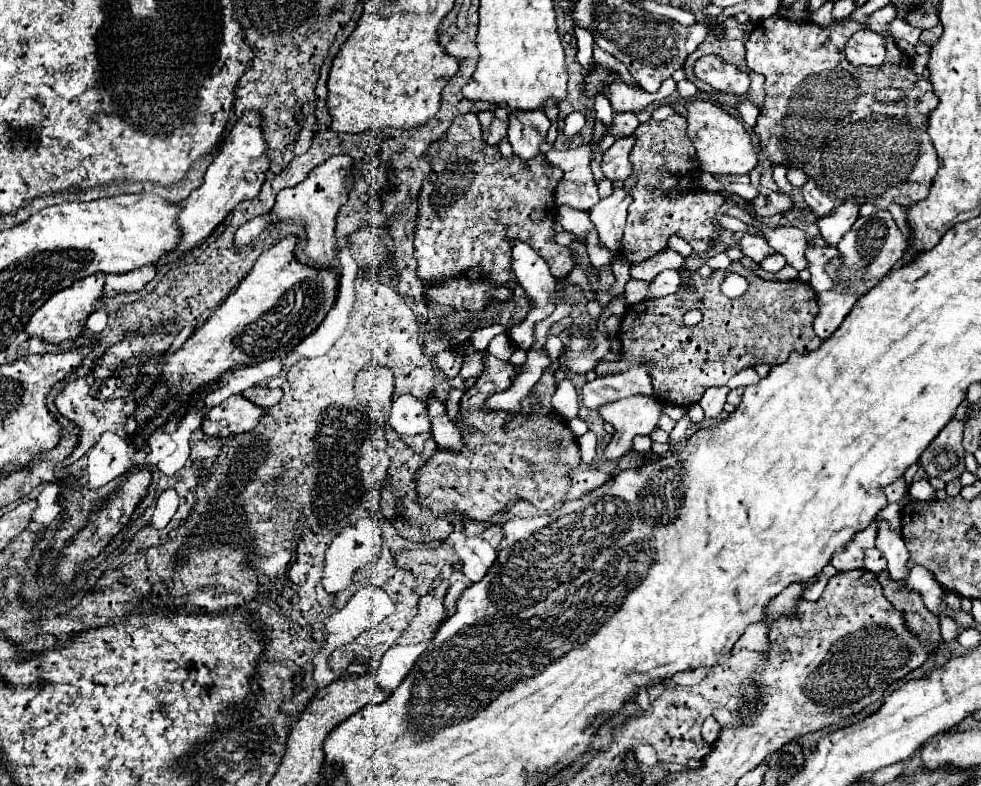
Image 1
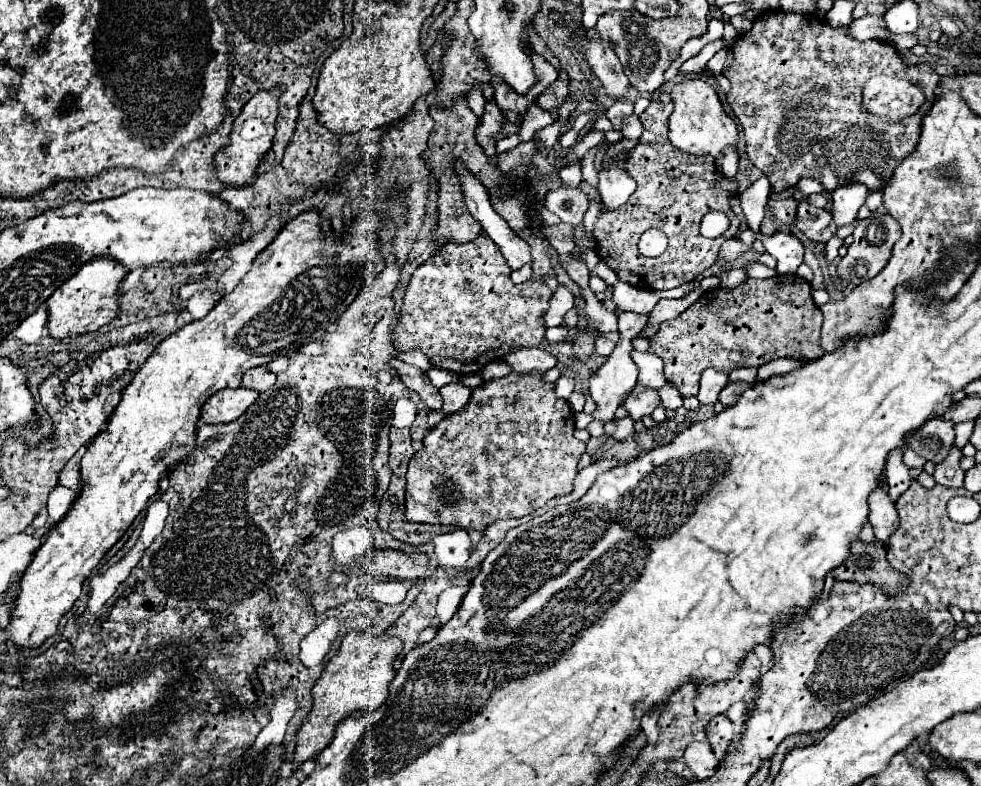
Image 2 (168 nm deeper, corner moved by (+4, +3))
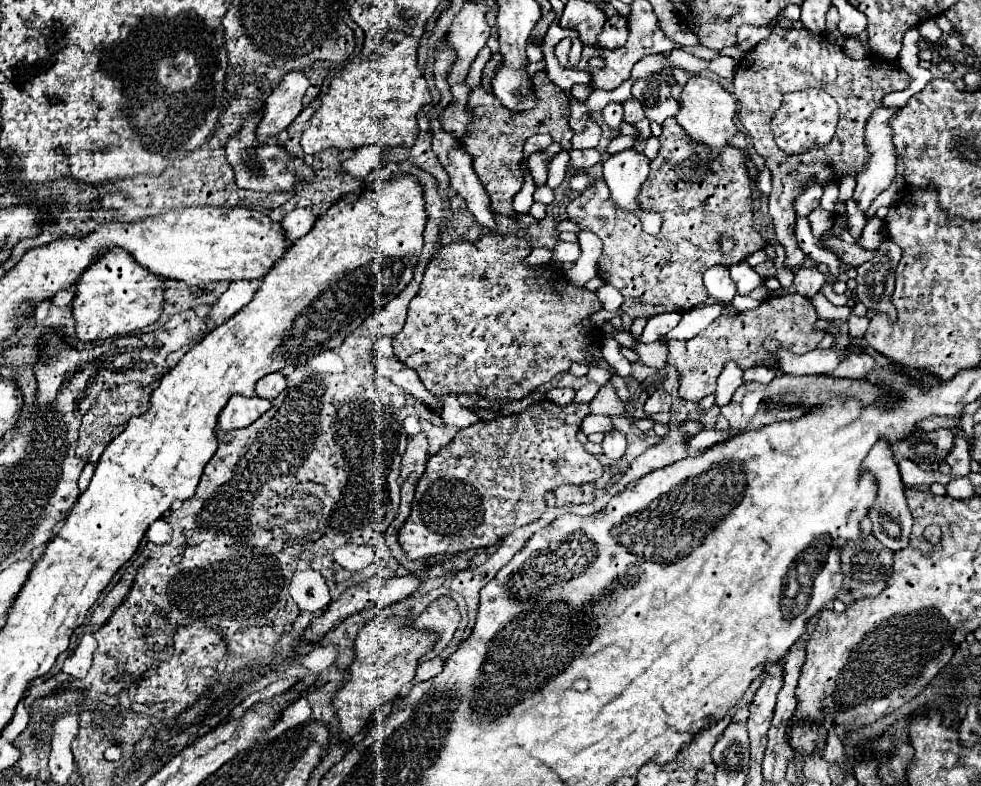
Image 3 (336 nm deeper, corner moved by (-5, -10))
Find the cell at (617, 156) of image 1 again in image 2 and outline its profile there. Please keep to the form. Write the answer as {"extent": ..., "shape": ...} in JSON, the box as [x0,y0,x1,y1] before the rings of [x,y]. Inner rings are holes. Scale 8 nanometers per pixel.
{"extent":[622,114,642,140],"shape":[[[630,114],[630,118],[626,118],[626,122],[622,122],[622,134],[624,138],[630,140],[638,140],[642,134],[642,122],[636,114]]]}

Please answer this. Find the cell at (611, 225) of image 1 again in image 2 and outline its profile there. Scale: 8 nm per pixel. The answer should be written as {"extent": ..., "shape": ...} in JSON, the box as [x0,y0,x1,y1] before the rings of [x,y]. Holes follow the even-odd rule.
{"extent":[598,152,636,210],"shape":[[[618,152],[600,166],[598,192],[604,200],[606,210],[616,210],[636,190],[636,182],[628,176],[626,168],[622,166],[626,160],[628,160],[628,152]]]}

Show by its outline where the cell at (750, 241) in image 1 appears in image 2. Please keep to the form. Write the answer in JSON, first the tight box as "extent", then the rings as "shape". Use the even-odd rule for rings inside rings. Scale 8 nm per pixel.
{"extent":[718,238,750,262],"shape":[[[732,238],[732,240],[726,240],[722,246],[720,246],[720,252],[718,252],[718,260],[720,262],[730,262],[734,258],[738,258],[740,254],[744,254],[746,250],[750,250],[750,246],[742,244],[738,238]]]}

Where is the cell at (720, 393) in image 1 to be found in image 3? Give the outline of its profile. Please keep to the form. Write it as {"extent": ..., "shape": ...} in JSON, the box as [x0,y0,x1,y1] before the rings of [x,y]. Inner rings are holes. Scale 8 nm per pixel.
{"extent":[715,363,743,407],"shape":[[[727,363],[723,373],[717,379],[717,391],[715,391],[715,405],[723,407],[731,401],[737,387],[743,383],[743,371],[735,363]]]}

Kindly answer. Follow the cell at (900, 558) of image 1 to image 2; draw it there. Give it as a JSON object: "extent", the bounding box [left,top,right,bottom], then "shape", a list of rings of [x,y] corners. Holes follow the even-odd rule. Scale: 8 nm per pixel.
{"extent":[868,480,898,546],"shape":[[[886,480],[878,482],[878,486],[872,490],[870,498],[870,516],[868,522],[874,528],[874,536],[886,546],[888,538],[894,534],[894,530],[898,528],[898,512],[896,512],[896,504],[890,500],[888,496],[888,484]]]}

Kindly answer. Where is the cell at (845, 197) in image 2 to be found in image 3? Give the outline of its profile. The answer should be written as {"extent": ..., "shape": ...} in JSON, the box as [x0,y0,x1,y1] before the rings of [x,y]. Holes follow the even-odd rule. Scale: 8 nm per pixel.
{"extent":[853,107,895,213],"shape":[[[879,107],[873,111],[871,119],[867,119],[865,139],[871,157],[867,161],[869,167],[857,175],[857,187],[853,193],[853,199],[863,213],[869,209],[873,199],[895,179],[895,147],[889,129],[891,115],[891,109]]]}

